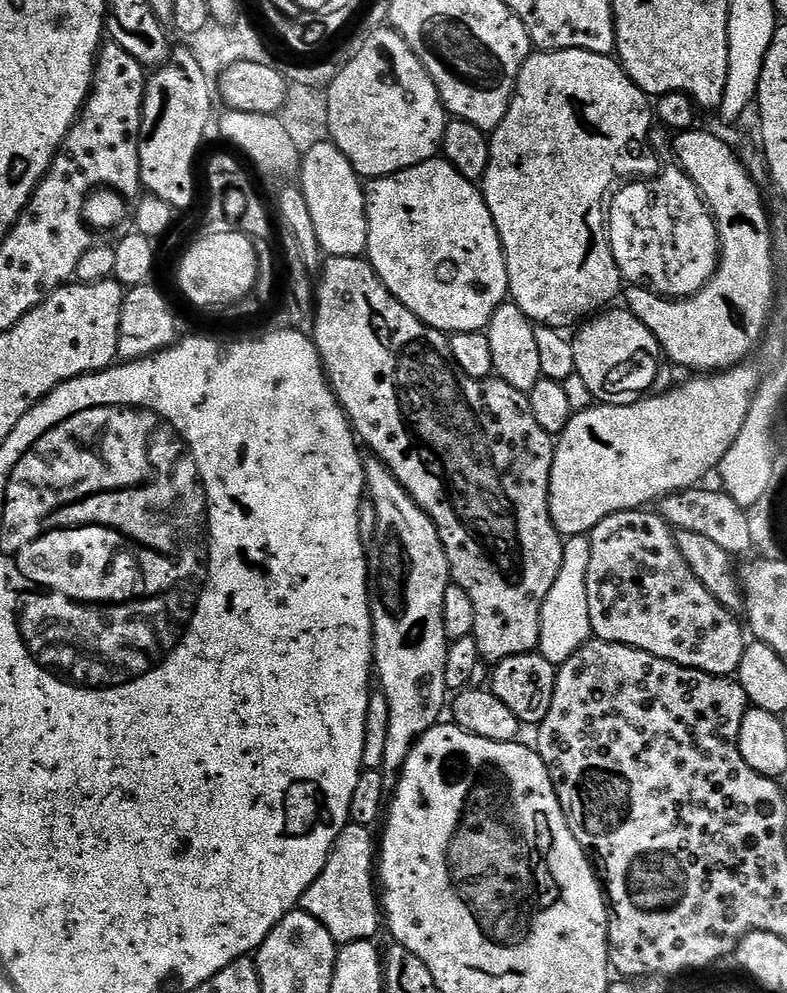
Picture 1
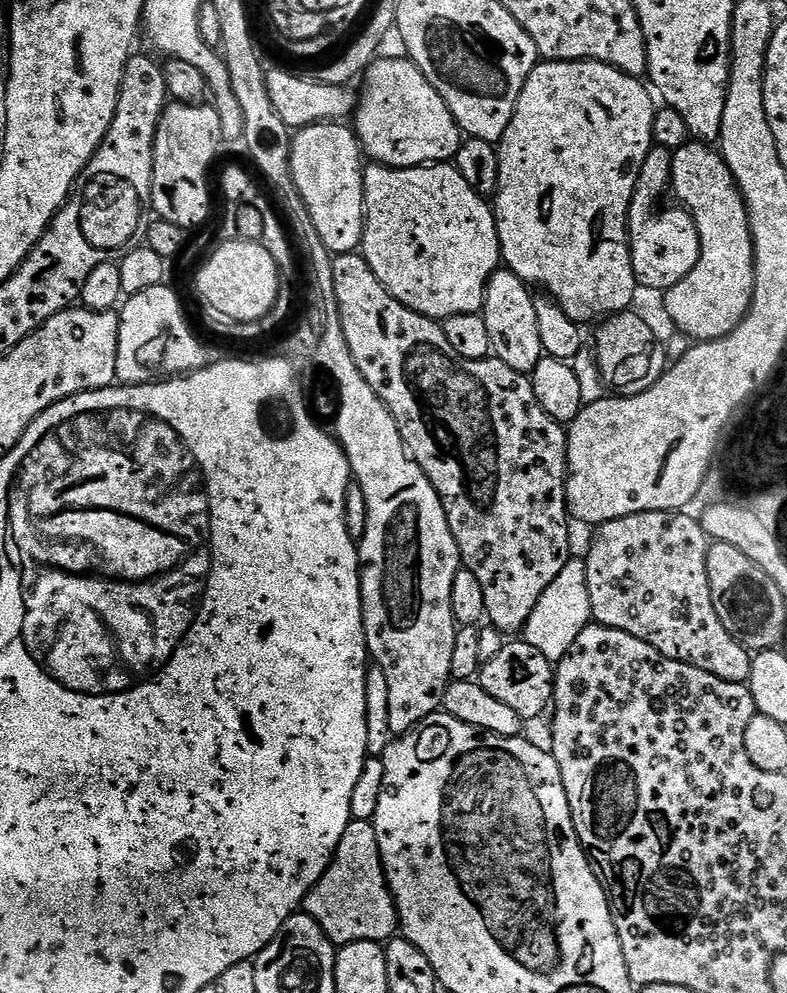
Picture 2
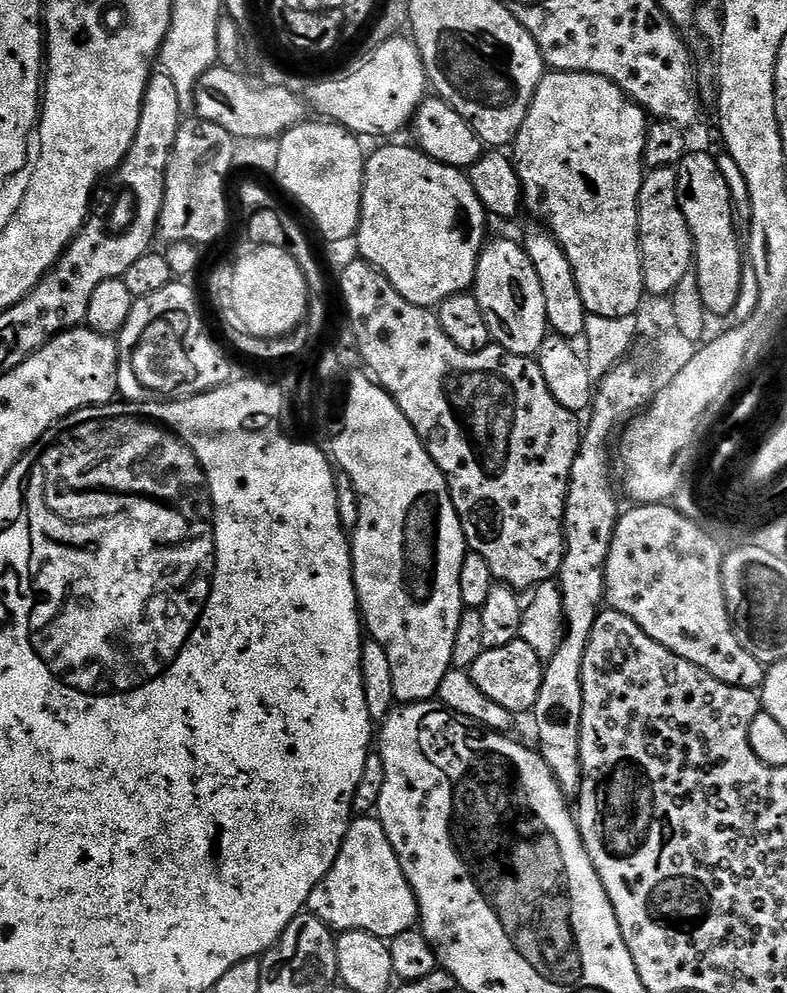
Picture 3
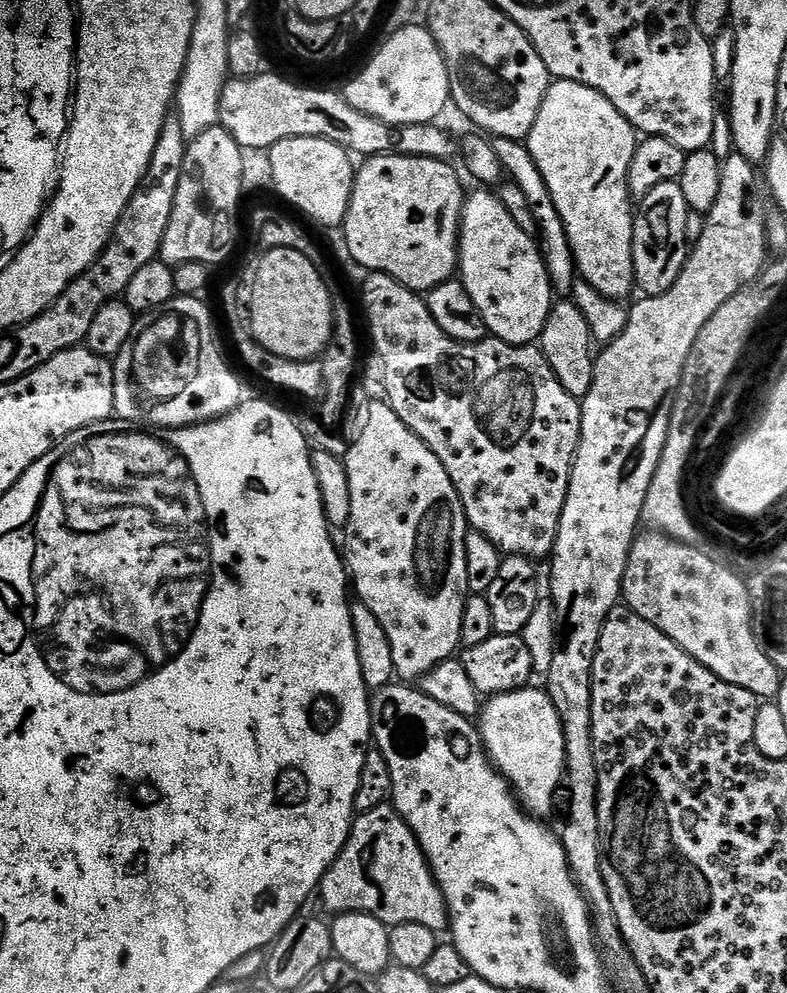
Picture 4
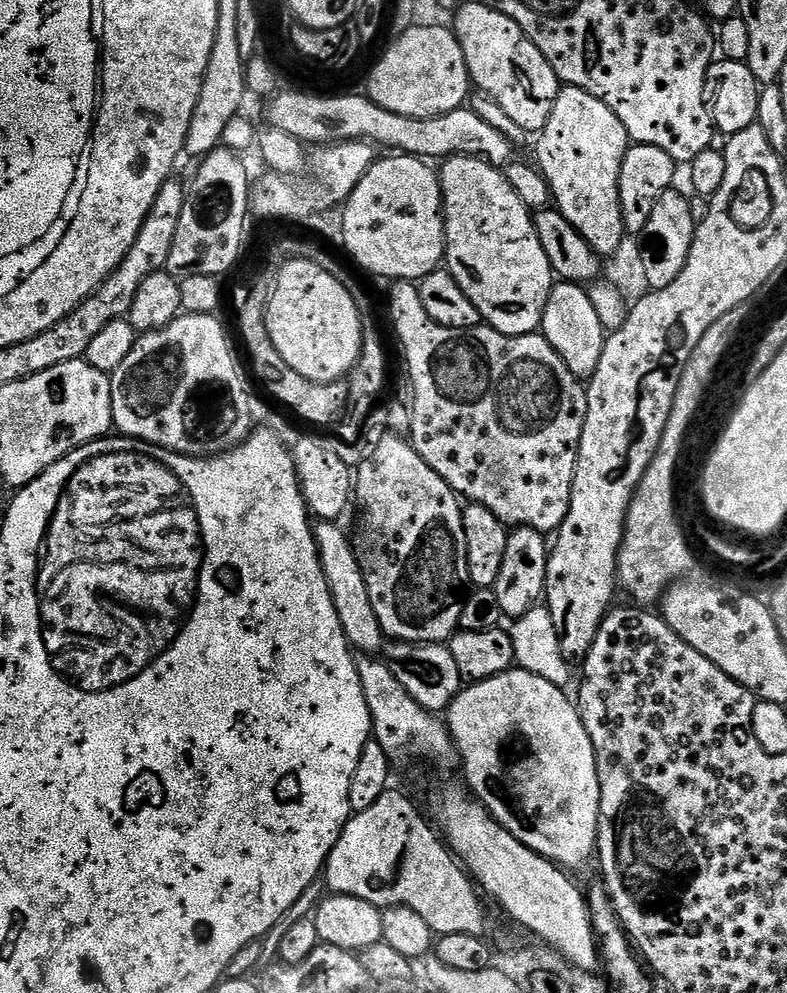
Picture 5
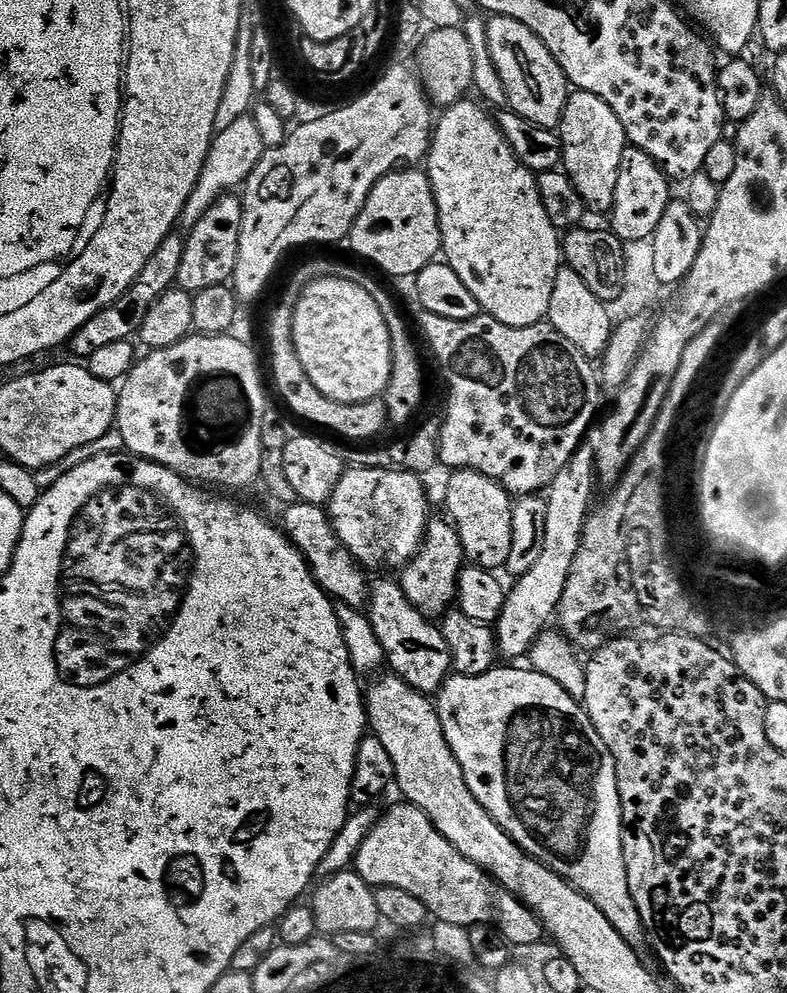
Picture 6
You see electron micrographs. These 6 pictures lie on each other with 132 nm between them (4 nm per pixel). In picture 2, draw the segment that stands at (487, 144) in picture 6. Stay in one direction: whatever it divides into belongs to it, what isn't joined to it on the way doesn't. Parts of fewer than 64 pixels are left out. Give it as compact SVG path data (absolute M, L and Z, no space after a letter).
M497 270L488 283L482 309L495 359L525 374L531 374L544 355L542 338L538 336L537 297L532 296L532 292L533 289L524 284L518 274Z

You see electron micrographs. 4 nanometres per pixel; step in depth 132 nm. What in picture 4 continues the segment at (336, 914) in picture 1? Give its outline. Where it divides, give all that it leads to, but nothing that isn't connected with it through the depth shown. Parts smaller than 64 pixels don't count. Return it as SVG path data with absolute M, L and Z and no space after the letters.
M391 803L361 812L353 819L352 832L328 873L320 881L318 900L331 914L370 914L386 925L418 922L437 934L449 931L448 907L444 895L414 838L410 826Z

